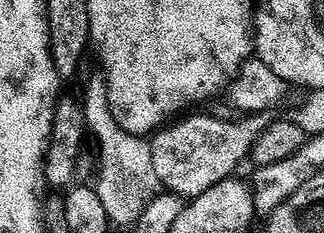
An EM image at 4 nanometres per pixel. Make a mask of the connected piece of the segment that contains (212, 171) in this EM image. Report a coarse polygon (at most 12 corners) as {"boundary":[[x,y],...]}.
{"boundary":[[188,115],[149,139],[161,187],[187,199],[231,177],[276,121]]}

